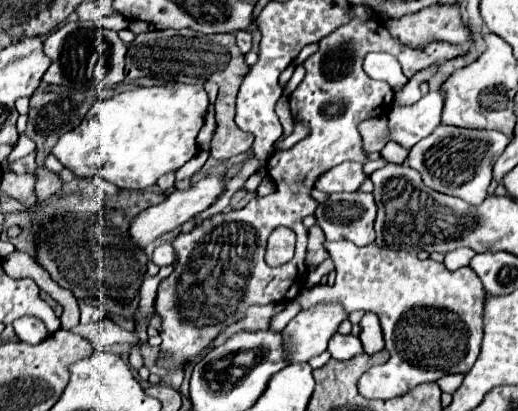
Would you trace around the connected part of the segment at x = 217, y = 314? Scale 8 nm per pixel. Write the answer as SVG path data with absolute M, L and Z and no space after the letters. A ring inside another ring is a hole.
M380 18L368 22L352 20L320 40L318 52L304 62L304 80L290 94L292 118L308 128L308 136L290 150L274 150L266 162L268 176L274 180L276 190L264 198L256 196L242 210L228 210L206 218L192 232L178 234L172 240L178 264L174 272L160 282L154 302L156 314L162 318L162 354L156 362L160 368L168 372L186 368L206 348L210 348L222 330L242 320L250 306L292 300L300 292L302 282L308 276L304 266L308 230L304 228L302 220L314 214L314 208L318 208L318 200L314 200L310 192L318 178L336 164L344 160L368 162L358 124L372 116L384 114L386 106L392 106L394 102L394 90L386 82L372 80L362 68L364 56L380 48L400 48L400 52L412 52L412 58L420 58L420 68L466 54L462 46L438 42L428 44L426 48L404 46L390 36L384 20ZM278 226L292 228L297 240L294 258L284 266L272 268L266 264L264 254L268 236Z

